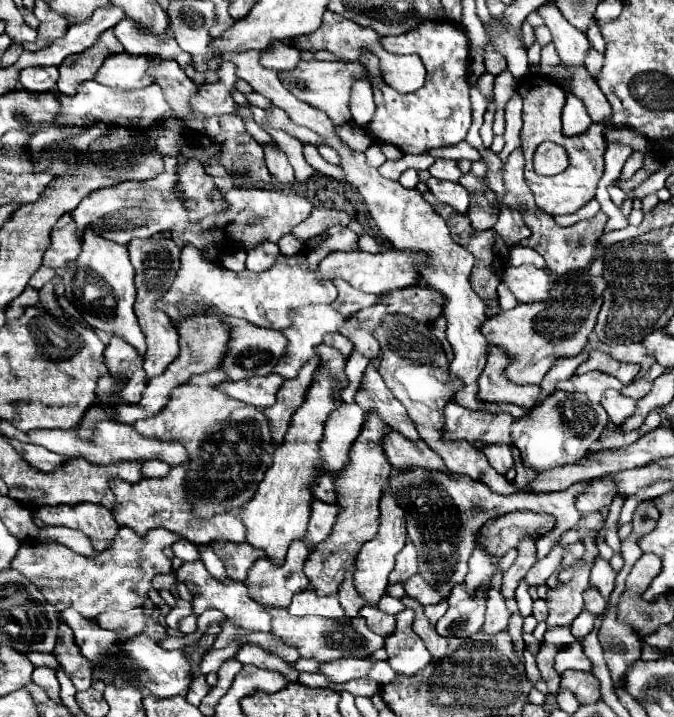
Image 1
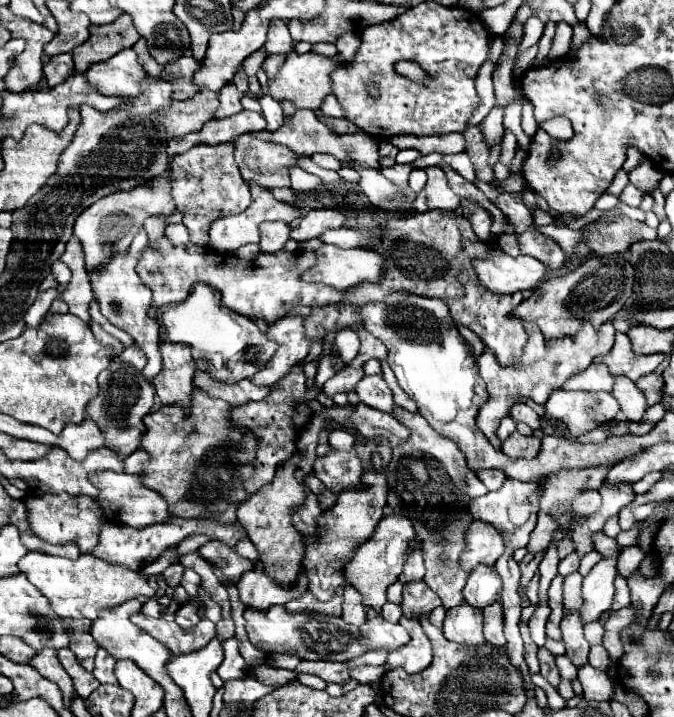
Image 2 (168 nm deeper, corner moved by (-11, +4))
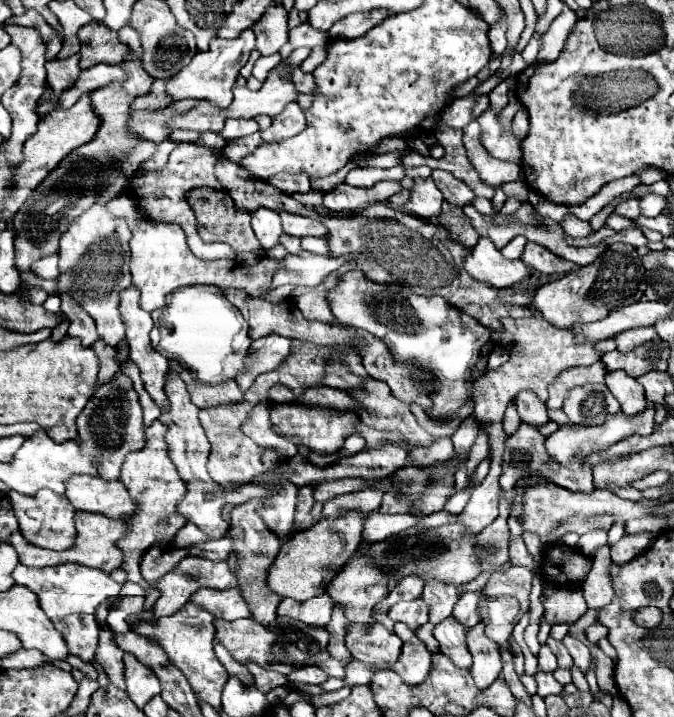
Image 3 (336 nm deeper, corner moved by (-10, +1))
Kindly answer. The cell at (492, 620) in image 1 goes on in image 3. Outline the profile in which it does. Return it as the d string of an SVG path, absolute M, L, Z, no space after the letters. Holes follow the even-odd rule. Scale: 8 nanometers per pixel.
M482 620L468 628L468 648L474 660L470 672L478 688L488 688L500 676L502 661L500 649L486 636L486 624Z

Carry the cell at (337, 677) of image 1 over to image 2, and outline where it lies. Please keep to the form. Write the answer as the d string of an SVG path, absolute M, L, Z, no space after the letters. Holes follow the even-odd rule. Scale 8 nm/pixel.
M301 661L295 667L295 673L311 673L321 677L325 683L343 685L349 679L349 667L345 663L333 661Z

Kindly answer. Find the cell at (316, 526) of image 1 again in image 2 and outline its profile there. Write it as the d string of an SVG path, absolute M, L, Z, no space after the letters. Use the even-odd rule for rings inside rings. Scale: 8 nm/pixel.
M307 489L307 501L303 505L303 509L299 509L299 513L295 513L295 529L299 529L299 533L303 535L313 535L315 533L315 521L321 515L321 507L317 497Z

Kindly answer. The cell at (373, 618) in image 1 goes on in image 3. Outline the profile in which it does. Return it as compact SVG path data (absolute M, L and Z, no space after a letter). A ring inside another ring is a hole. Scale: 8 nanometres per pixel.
M350 624L346 646L354 660L388 668L400 656L402 640L382 624Z

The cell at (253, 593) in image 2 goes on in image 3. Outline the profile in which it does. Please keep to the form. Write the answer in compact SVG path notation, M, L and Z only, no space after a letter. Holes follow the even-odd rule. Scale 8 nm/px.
M200 588L190 596L192 602L212 612L216 618L222 620L238 620L238 618L252 618L252 612L242 598L240 588L228 588L228 590L212 590L212 588Z

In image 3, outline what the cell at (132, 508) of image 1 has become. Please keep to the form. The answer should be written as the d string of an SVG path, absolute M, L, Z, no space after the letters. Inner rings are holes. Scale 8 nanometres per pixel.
M72 476L70 484L66 484L66 496L76 510L102 514L114 520L130 518L138 508L120 480L110 482L100 476Z

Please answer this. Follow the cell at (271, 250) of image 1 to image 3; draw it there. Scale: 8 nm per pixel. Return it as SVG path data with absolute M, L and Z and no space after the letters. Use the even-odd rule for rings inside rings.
M260 208L258 212L254 212L252 230L258 236L264 250L274 248L280 242L280 236L284 232L278 212L270 212L268 208Z

